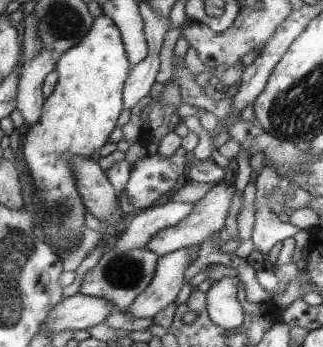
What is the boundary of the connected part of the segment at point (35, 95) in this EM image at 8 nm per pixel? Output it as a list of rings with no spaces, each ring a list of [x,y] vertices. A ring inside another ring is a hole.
[[[42,49],[32,60],[26,60],[22,65],[21,75],[17,84],[17,110],[24,118],[24,129],[34,128],[42,114],[45,98],[43,84],[45,78],[55,69],[60,54],[53,50]]]

